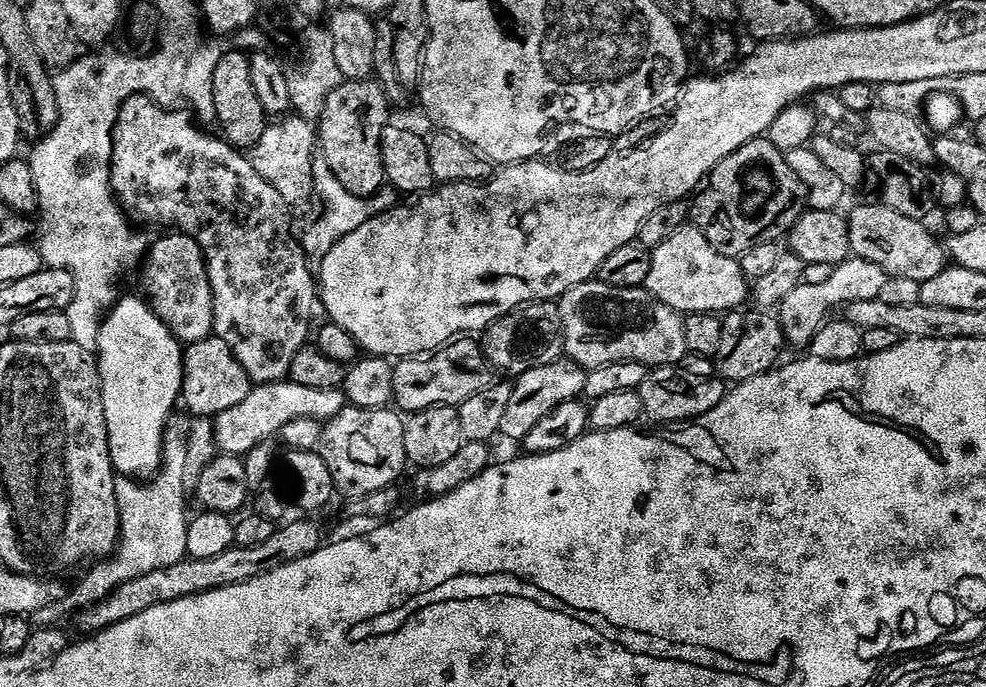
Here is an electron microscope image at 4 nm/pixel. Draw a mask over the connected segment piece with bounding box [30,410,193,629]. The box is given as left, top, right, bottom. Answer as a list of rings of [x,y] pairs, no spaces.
[[[177,410],[173,412],[172,417],[169,418],[168,424],[164,427],[164,453],[160,459],[160,469],[157,470],[155,476],[148,479],[133,478],[131,476],[117,475],[116,478],[116,493],[118,494],[118,510],[120,511],[120,543],[116,545],[115,552],[107,557],[103,562],[97,563],[93,572],[88,572],[84,576],[84,581],[81,584],[76,584],[70,590],[65,591],[62,598],[58,598],[58,602],[50,602],[50,606],[42,606],[42,610],[34,610],[30,614],[33,629],[38,628],[58,628],[65,622],[75,617],[76,613],[82,611],[84,608],[94,606],[98,602],[105,600],[110,593],[118,586],[122,586],[126,582],[132,582],[134,578],[142,578],[142,574],[151,574],[154,570],[166,570],[166,566],[174,566],[174,562],[182,562],[188,556],[188,547],[186,546],[186,534],[188,533],[188,522],[190,519],[190,511],[188,512],[188,496],[190,500],[190,489],[186,486],[186,450],[190,446],[190,426],[192,425],[193,417],[187,411]]]

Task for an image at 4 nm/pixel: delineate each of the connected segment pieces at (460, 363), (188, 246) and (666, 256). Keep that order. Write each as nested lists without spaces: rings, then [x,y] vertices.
[[[460,338],[455,342],[444,345],[443,348],[425,355],[423,358],[404,358],[394,367],[394,394],[392,399],[395,407],[401,413],[411,414],[421,412],[427,408],[442,408],[445,406],[459,406],[466,402],[466,398],[474,398],[488,385],[493,383],[494,369],[484,356],[484,349],[479,343],[476,344],[472,338]]]
[[[164,234],[148,249],[143,261],[144,284],[148,287],[147,299],[151,301],[166,326],[175,334],[181,345],[187,346],[194,342],[202,342],[213,335],[216,323],[214,322],[214,294],[210,290],[208,277],[208,263],[204,261],[204,251],[198,246],[194,238],[183,234]]]
[[[685,226],[674,234],[674,238],[666,238],[662,246],[651,249],[652,261],[650,262],[650,278],[646,278],[644,287],[655,298],[666,306],[670,306],[674,311],[681,314],[691,314],[693,312],[711,312],[713,314],[727,314],[739,309],[740,304],[750,296],[750,281],[740,269],[739,259],[731,256],[723,256],[695,226]]]

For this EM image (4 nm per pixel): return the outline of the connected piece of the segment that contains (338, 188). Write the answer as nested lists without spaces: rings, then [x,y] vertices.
[[[317,155],[312,162],[312,182],[315,195],[318,200],[320,196],[321,202],[324,203],[324,216],[318,217],[313,222],[312,229],[302,236],[304,254],[312,262],[324,260],[335,244],[342,238],[346,238],[346,234],[354,234],[354,230],[358,230],[358,226],[370,222],[376,216],[384,215],[398,204],[398,193],[391,186],[381,188],[374,196],[350,194],[350,190],[346,190],[346,186],[342,186],[342,182],[338,182],[338,178],[334,178],[326,158],[322,155]]]

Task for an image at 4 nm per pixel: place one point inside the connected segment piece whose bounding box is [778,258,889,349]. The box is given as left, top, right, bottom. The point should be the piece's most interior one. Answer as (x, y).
(801, 314)

